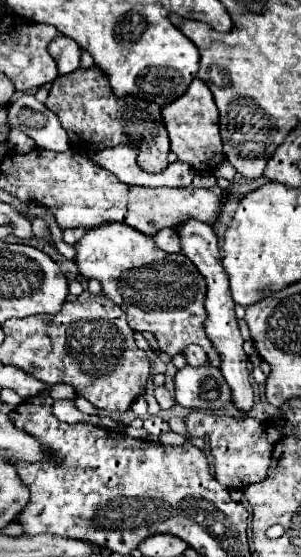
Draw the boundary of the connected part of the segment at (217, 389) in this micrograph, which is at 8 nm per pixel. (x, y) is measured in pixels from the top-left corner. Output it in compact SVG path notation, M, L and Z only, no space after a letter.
M209 363L201 367L185 365L173 377L175 399L181 407L215 411L231 401L229 385L225 383L219 369Z

